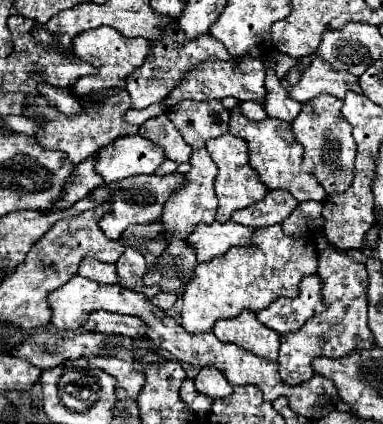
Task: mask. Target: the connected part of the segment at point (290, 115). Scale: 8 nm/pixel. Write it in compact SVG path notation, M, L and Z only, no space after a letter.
M266 71L266 103L264 103L264 109L270 117L274 119L280 119L280 121L286 121L286 123L292 123L296 119L296 115L300 113L302 109L302 103L290 99L284 89L280 87L278 79L274 77L274 71Z

